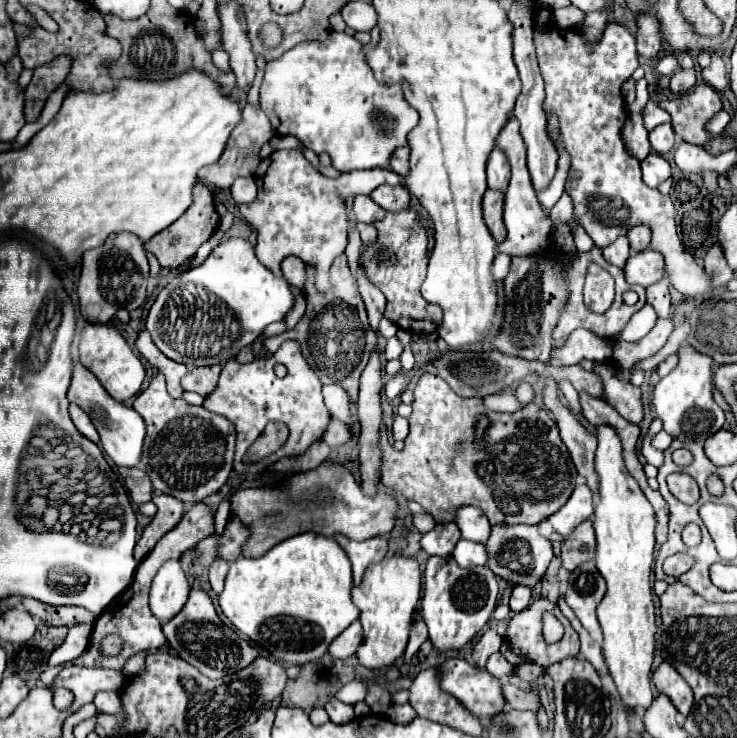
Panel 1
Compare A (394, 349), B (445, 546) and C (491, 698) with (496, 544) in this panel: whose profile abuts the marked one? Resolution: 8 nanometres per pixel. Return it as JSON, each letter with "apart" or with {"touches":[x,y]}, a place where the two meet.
{"A":"apart","B":"apart","C":"apart"}

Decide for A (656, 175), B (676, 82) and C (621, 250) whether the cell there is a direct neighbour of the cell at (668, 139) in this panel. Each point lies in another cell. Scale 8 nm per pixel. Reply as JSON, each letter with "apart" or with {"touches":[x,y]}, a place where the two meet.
{"A":{"touches":[660,154]},"B":"apart","C":"apart"}

